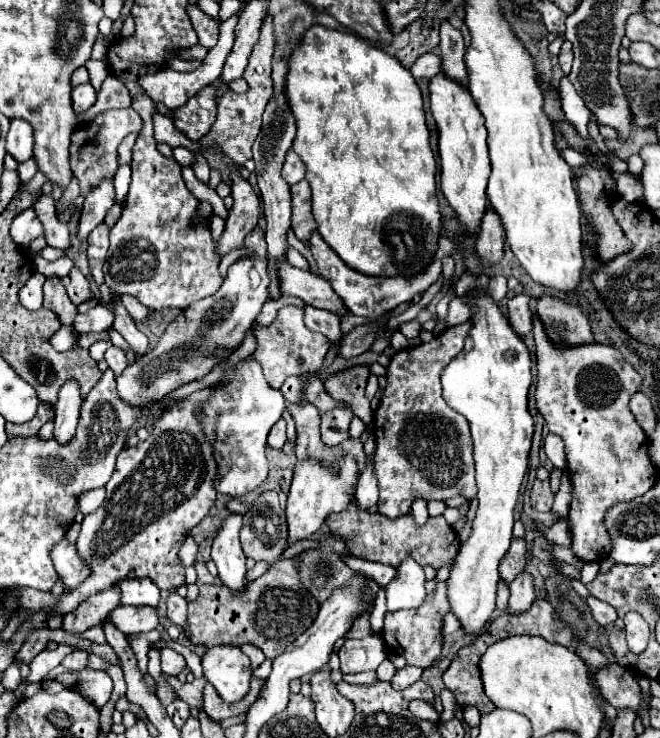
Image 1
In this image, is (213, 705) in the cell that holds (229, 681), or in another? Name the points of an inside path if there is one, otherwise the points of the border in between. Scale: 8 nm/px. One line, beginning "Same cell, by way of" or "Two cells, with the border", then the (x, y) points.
Two cells, with the border (207, 682), (214, 686), (217, 694), (226, 703), (234, 704), (240, 702), (248, 695), (250, 692), (250, 682), (253, 678)

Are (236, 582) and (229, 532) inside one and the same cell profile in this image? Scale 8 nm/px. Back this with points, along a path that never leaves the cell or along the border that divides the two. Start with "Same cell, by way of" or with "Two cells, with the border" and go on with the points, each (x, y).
Same cell, by way of (229, 550)

